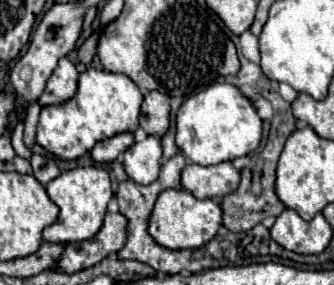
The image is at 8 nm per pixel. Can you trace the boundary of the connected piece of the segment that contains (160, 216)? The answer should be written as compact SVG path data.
M166 189L158 195L148 219L148 233L166 249L198 249L208 243L222 225L222 209L214 199L196 199L184 189Z

